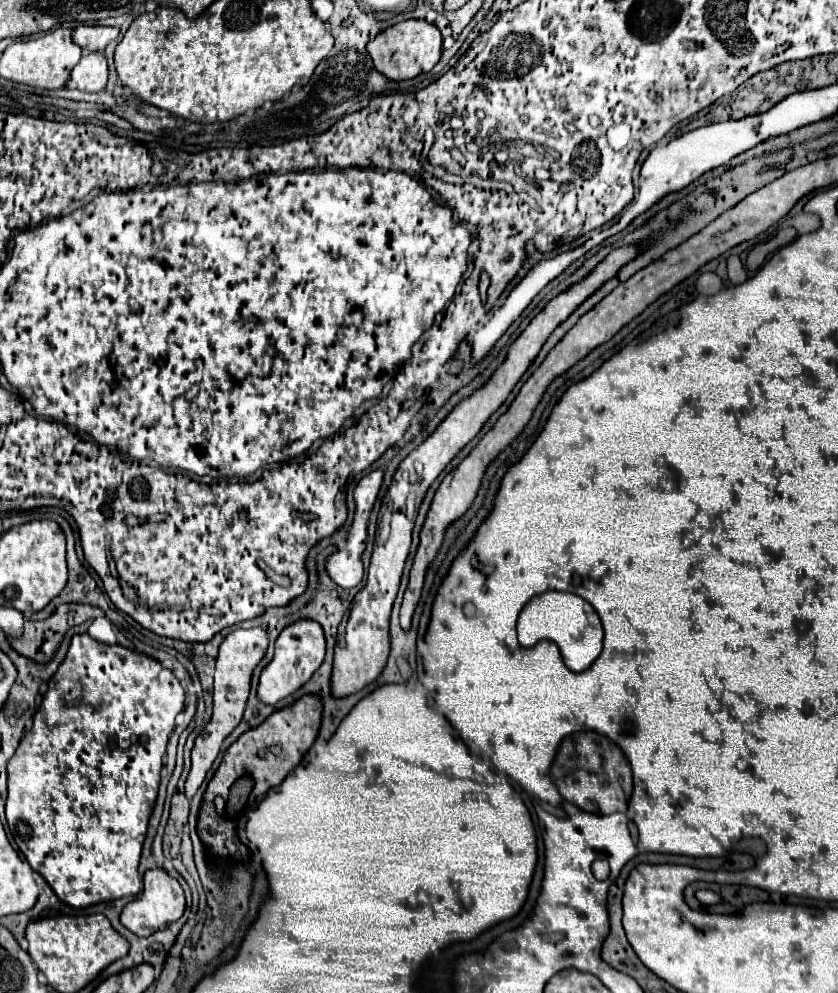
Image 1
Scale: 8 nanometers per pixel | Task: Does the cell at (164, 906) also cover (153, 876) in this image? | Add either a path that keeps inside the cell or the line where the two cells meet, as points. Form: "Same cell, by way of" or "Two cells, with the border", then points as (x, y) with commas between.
Same cell, by way of (157, 893)

